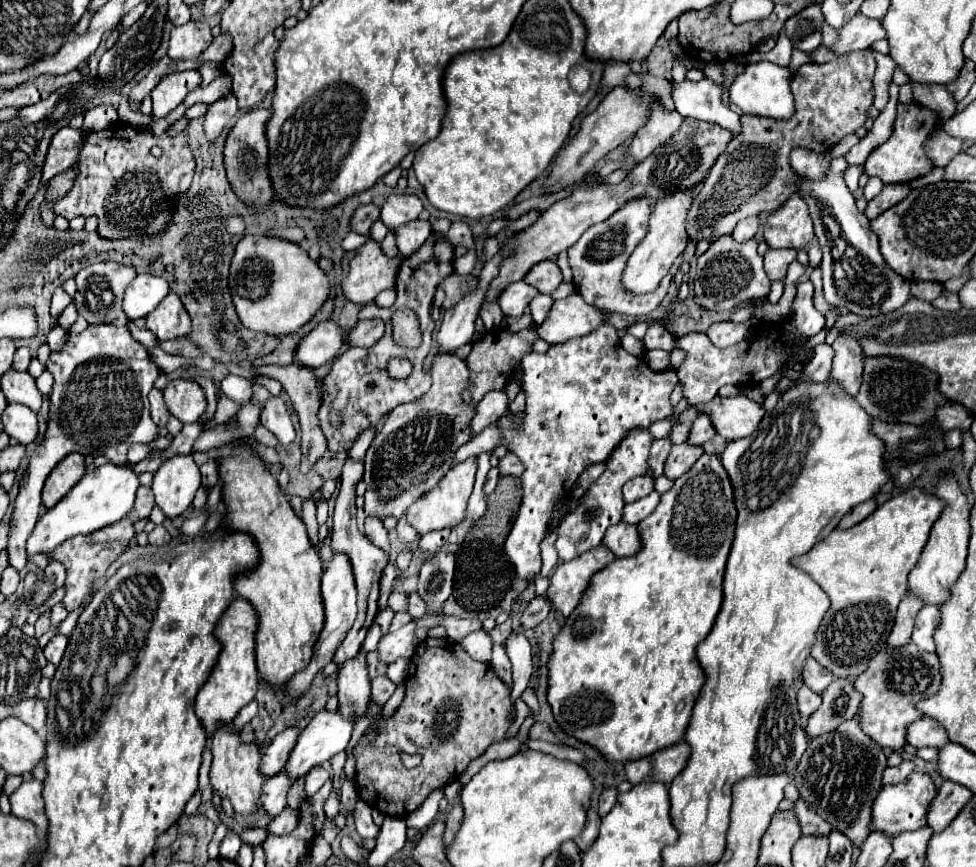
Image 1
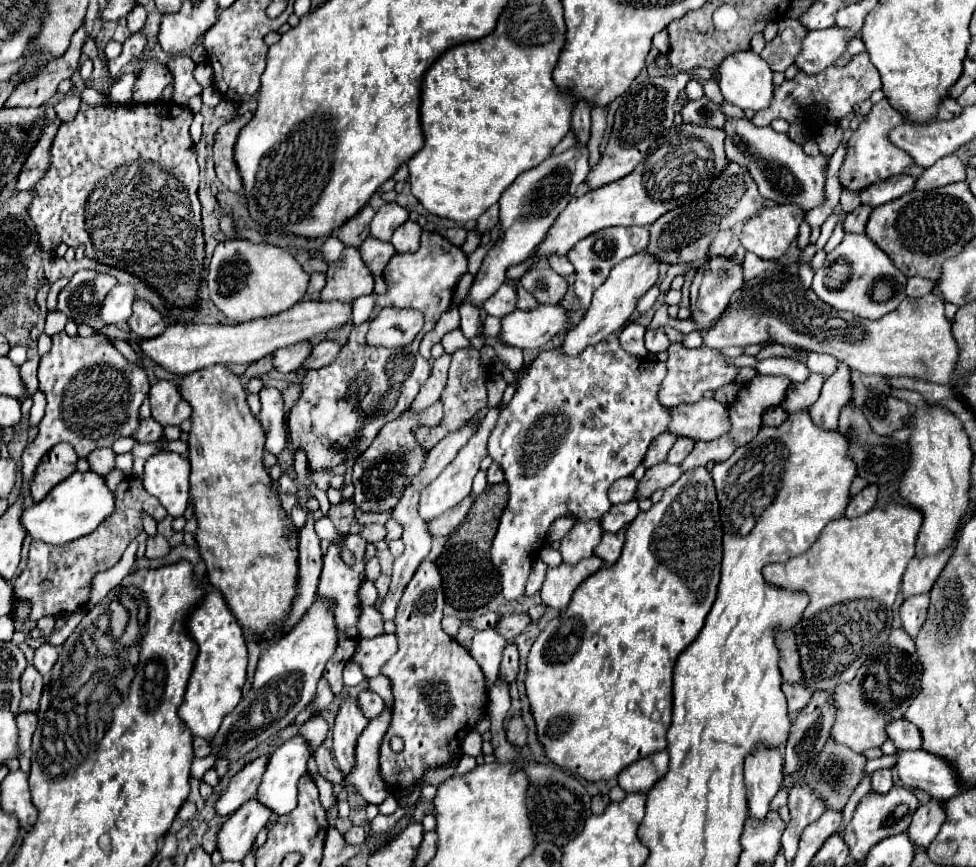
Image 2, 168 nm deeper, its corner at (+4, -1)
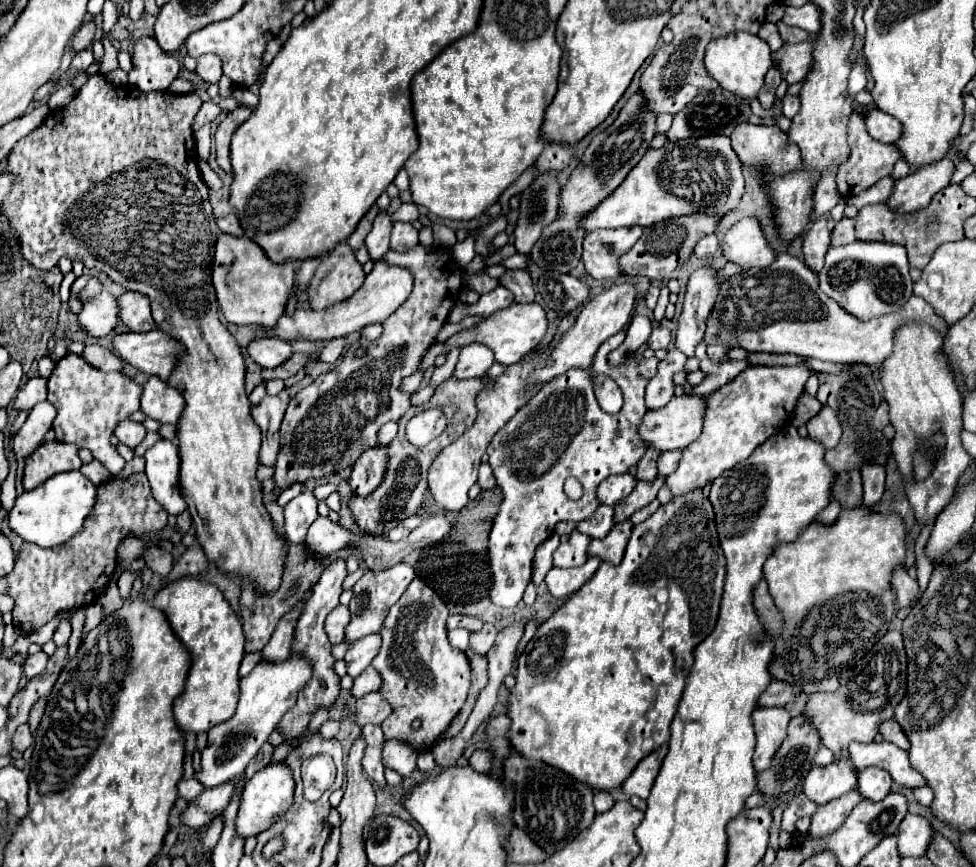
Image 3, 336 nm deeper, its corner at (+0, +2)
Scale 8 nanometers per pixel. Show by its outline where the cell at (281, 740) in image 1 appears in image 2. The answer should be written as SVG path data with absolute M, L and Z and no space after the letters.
M258 757L254 761L250 761L240 773L236 773L228 787L222 791L222 795L218 797L218 801L214 803L214 811L220 817L232 815L238 807L242 807L244 801L250 801L256 795L256 787L260 783L260 773L264 773L268 759L266 757Z

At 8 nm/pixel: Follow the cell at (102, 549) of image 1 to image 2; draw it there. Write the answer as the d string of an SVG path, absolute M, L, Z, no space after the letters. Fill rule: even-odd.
M126 475L122 479L122 483L114 491L114 497L116 503L112 515L104 519L104 523L100 523L100 527L90 535L84 535L66 545L48 545L44 541L32 541L28 563L20 573L20 577L14 581L14 597L30 603L28 619L38 621L40 617L46 615L52 617L70 615L80 607L84 607L84 603L90 597L94 575L114 567L120 561L126 547L130 545L130 541L144 531L142 515L144 513L150 515L156 523L160 523L168 515L166 509L160 505L160 501L154 495L150 495L142 487L142 481L136 479L134 475ZM44 581L50 581L52 587L42 589Z

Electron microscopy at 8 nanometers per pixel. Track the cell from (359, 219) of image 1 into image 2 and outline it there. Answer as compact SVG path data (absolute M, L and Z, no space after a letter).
M366 205L356 217L352 217L348 223L344 223L344 227L340 227L334 235L346 245L346 247L360 247L364 243L364 239L368 237L368 227L370 221L374 217L374 209L370 205Z

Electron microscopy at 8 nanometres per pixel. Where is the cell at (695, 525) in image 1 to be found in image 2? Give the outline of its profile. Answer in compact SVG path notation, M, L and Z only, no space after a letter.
M700 467L696 471L688 471L680 475L680 479L664 489L664 497L652 505L650 511L642 511L626 529L626 543L622 555L616 565L602 567L596 575L590 575L580 587L576 595L572 595L572 603L552 619L546 629L534 641L528 661L526 661L526 697L530 703L532 717L536 721L536 735L544 747L544 755L558 767L564 767L586 781L608 781L614 779L624 767L634 763L640 757L648 757L656 751L666 749L666 731L670 727L672 717L672 669L678 655L698 637L700 629L704 627L704 619L710 613L710 607L716 599L716 589L720 581L720 561L722 561L722 523L720 523L720 509L716 499L716 489L712 483L712 475Z

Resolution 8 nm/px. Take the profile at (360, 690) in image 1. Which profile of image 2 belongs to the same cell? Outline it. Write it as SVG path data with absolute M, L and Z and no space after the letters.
M344 699L334 723L334 747L332 747L336 765L344 775L348 775L356 765L356 741L366 725L368 719L356 707L356 701Z

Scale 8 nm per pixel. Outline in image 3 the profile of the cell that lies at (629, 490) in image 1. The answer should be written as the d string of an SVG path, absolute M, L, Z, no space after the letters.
M618 474L618 476L608 476L600 486L598 486L598 500L600 504L618 504L632 492L636 486L636 478L632 474Z

